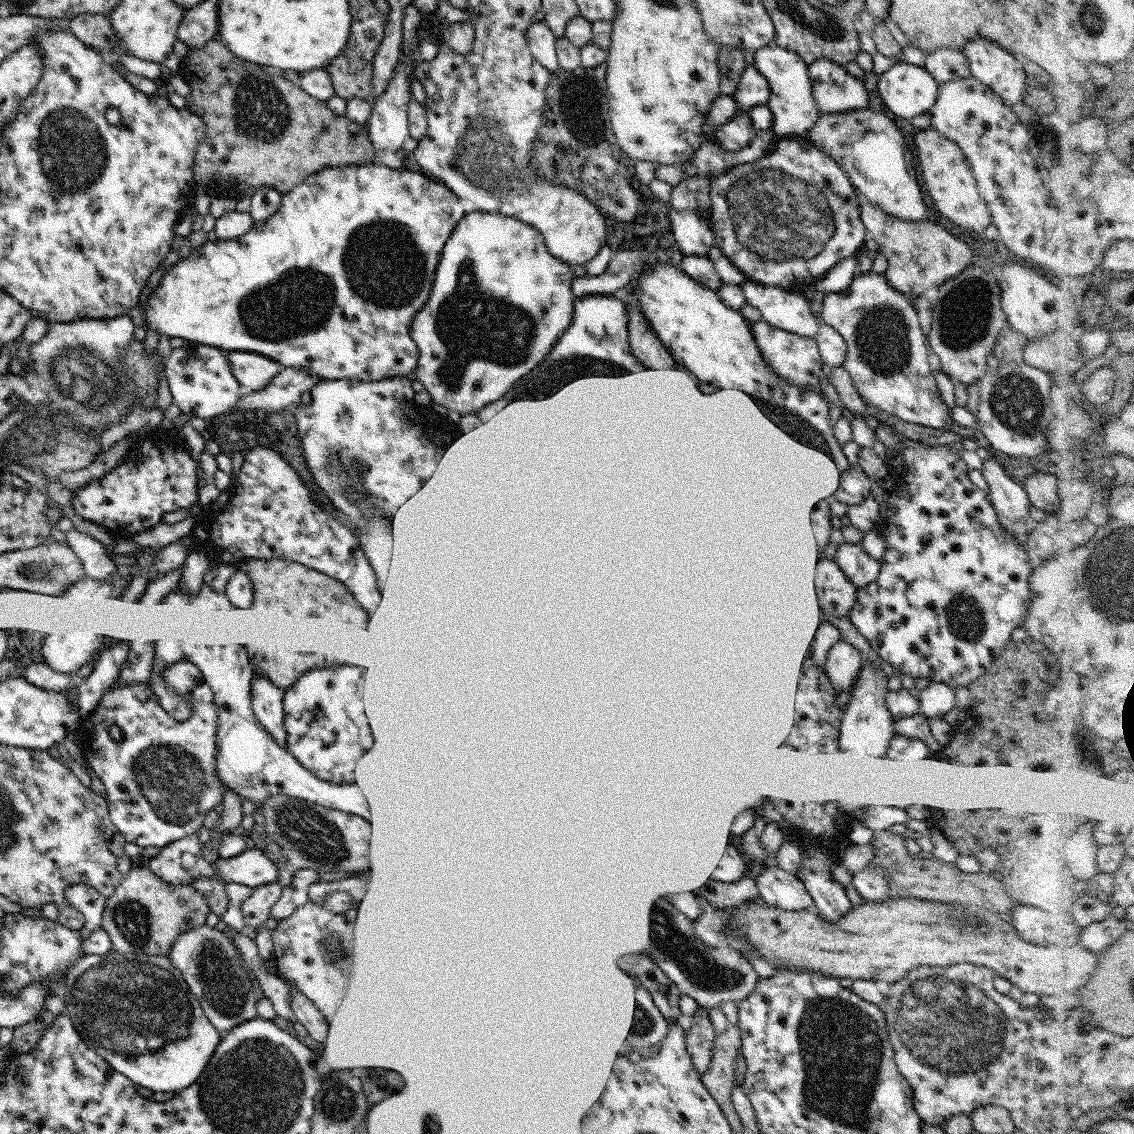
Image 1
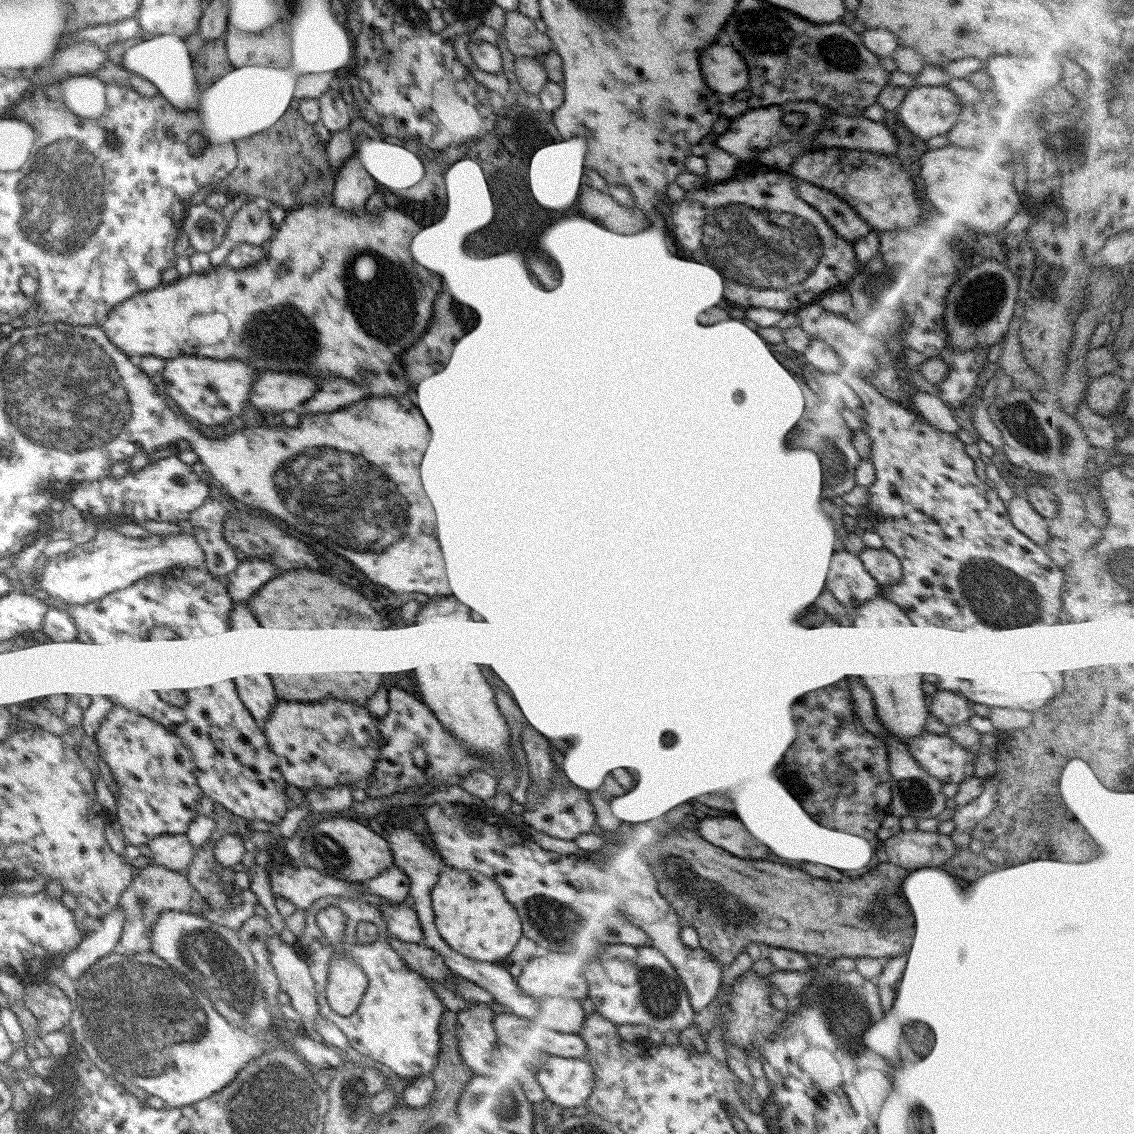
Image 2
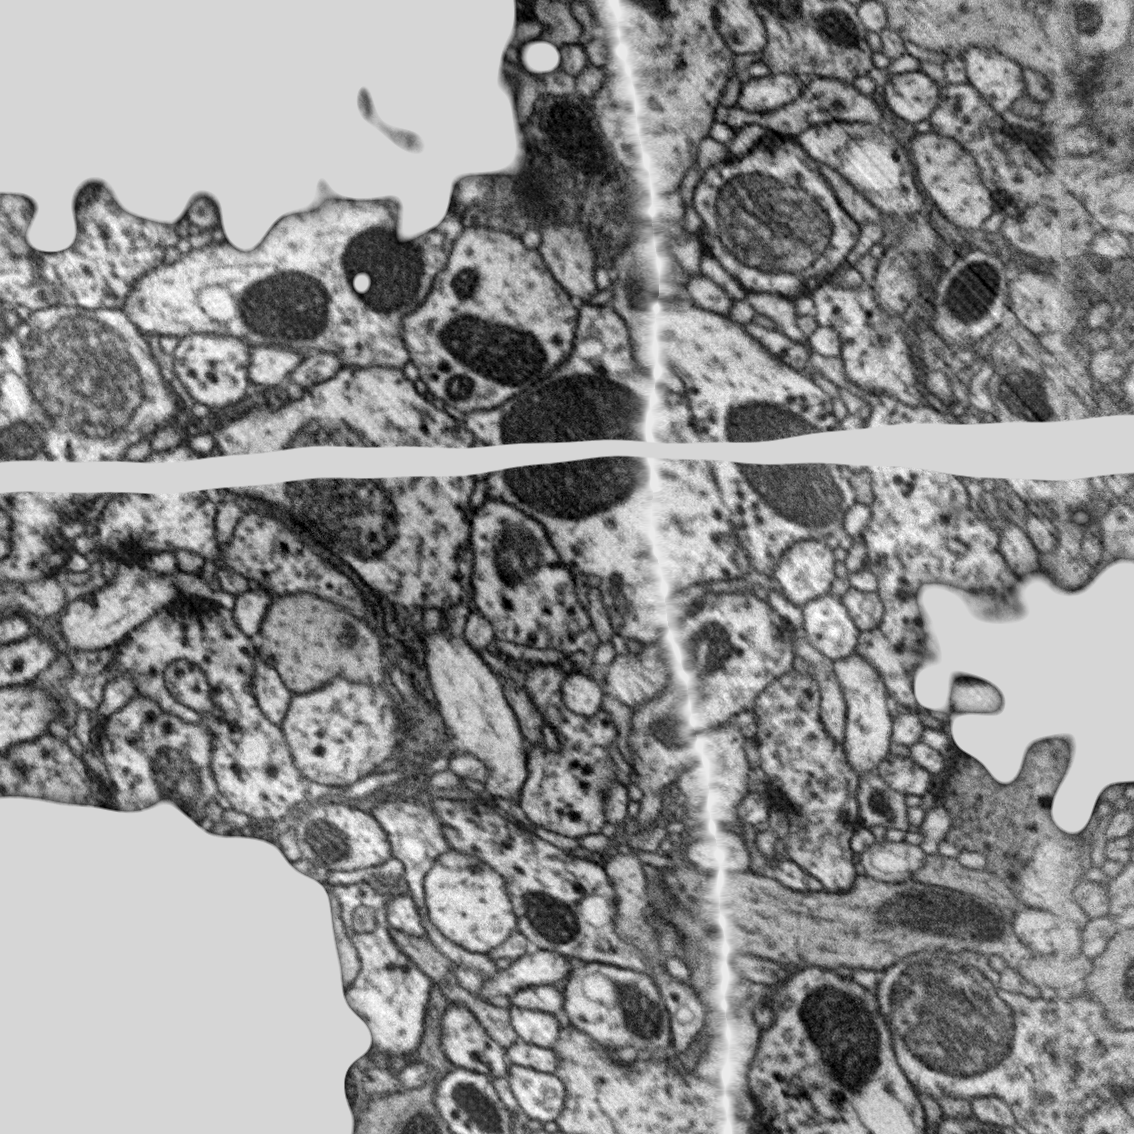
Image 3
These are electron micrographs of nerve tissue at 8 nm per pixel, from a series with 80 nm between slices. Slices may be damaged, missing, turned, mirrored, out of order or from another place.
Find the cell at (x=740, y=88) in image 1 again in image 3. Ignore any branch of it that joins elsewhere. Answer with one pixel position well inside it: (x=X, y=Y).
(x=762, y=94)

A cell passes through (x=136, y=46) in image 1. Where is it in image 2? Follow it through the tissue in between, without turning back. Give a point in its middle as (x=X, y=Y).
(x=172, y=11)

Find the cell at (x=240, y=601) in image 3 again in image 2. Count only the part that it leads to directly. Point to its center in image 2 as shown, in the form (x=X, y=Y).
(x=242, y=583)

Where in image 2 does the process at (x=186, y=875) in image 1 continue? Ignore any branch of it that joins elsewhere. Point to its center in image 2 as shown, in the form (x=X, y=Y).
(x=175, y=853)

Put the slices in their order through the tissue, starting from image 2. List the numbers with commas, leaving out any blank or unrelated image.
2, 3, 1

